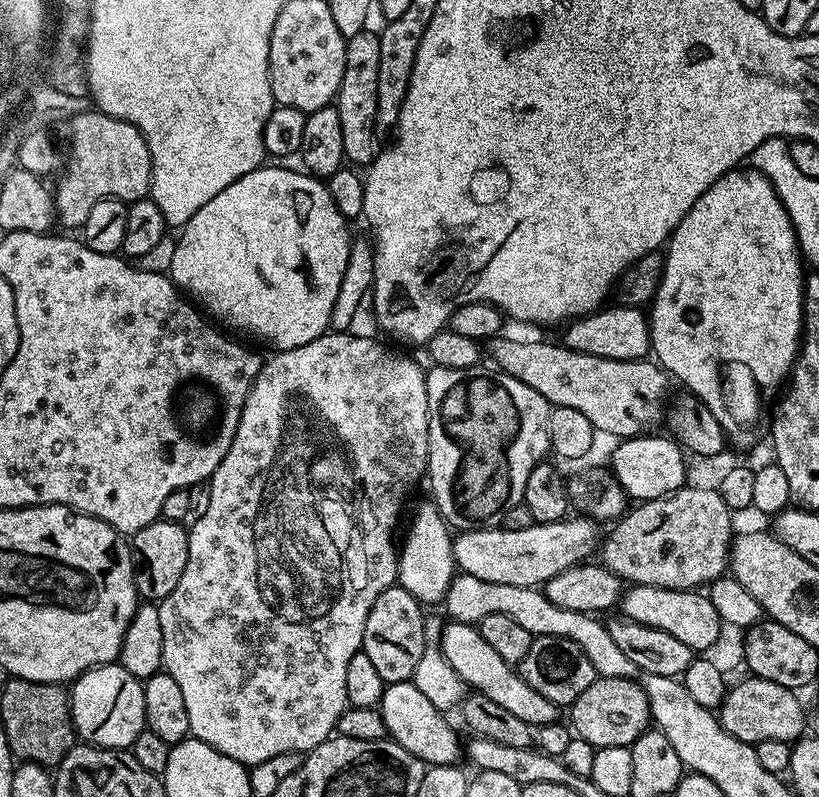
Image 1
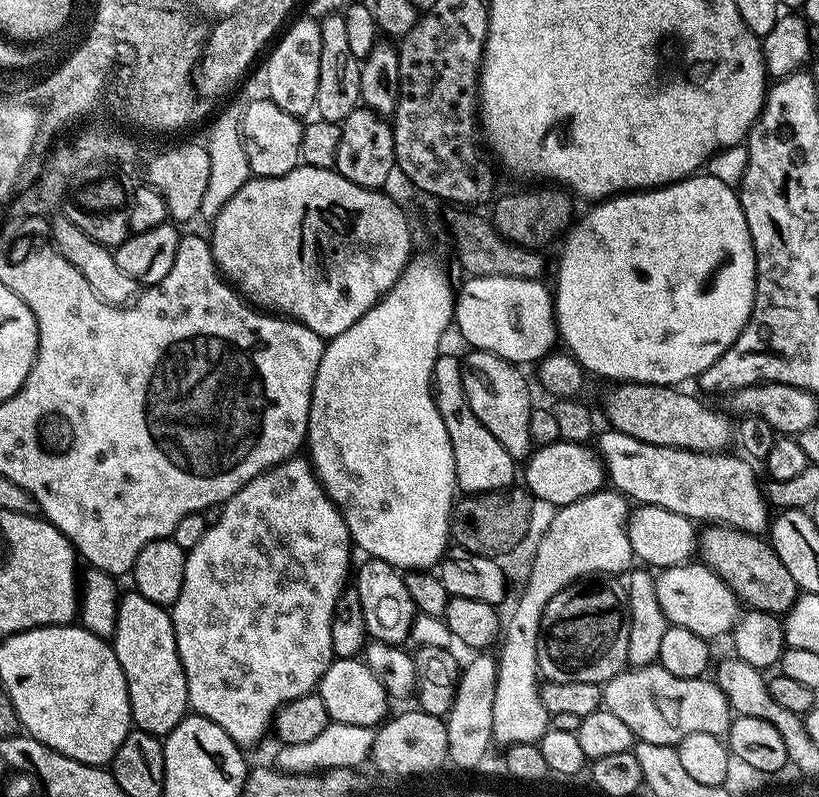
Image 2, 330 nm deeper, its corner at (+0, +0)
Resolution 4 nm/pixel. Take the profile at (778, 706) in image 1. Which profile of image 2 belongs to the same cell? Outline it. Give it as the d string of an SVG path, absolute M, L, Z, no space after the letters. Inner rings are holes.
M659 662L641 668L629 667L602 685L602 706L630 726L639 742L678 746L690 734L723 737L734 713L726 694L712 678L674 678Z

